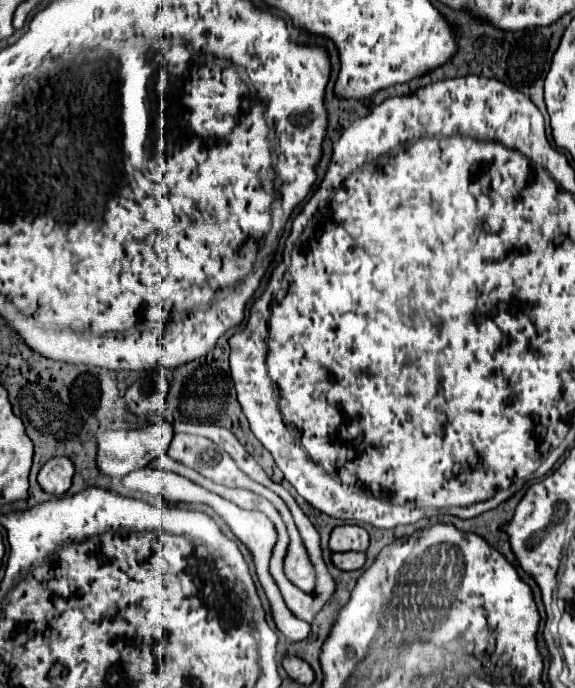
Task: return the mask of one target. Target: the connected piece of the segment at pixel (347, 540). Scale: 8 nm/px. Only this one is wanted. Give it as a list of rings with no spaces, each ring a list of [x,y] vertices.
[[[353,524],[337,526],[331,530],[329,536],[331,552],[365,552],[367,544],[369,544],[369,534]]]

